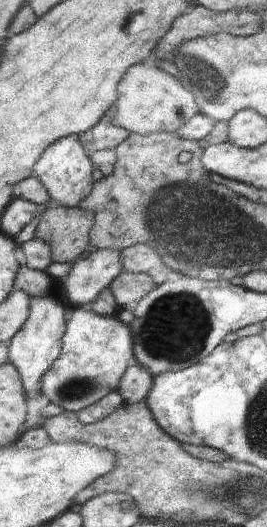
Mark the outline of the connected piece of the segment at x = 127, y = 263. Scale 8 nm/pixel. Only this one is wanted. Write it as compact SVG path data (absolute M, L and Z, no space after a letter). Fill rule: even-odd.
M132 245L120 251L122 257L122 271L128 273L146 273L154 279L156 285L162 285L166 281L171 281L175 277L170 268L166 267L156 251L148 245Z

